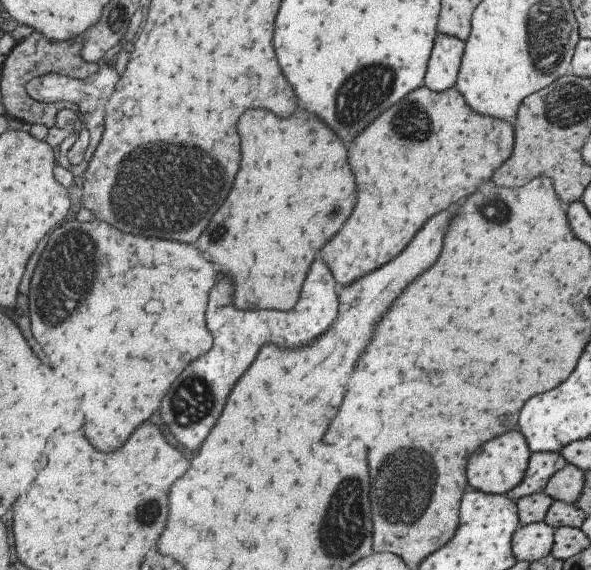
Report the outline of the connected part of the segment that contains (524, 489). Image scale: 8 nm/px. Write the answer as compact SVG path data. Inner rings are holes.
M534 452L528 458L528 464L522 480L506 492L506 496L516 502L522 496L542 493L548 478L558 472L565 464L564 458L558 452Z

